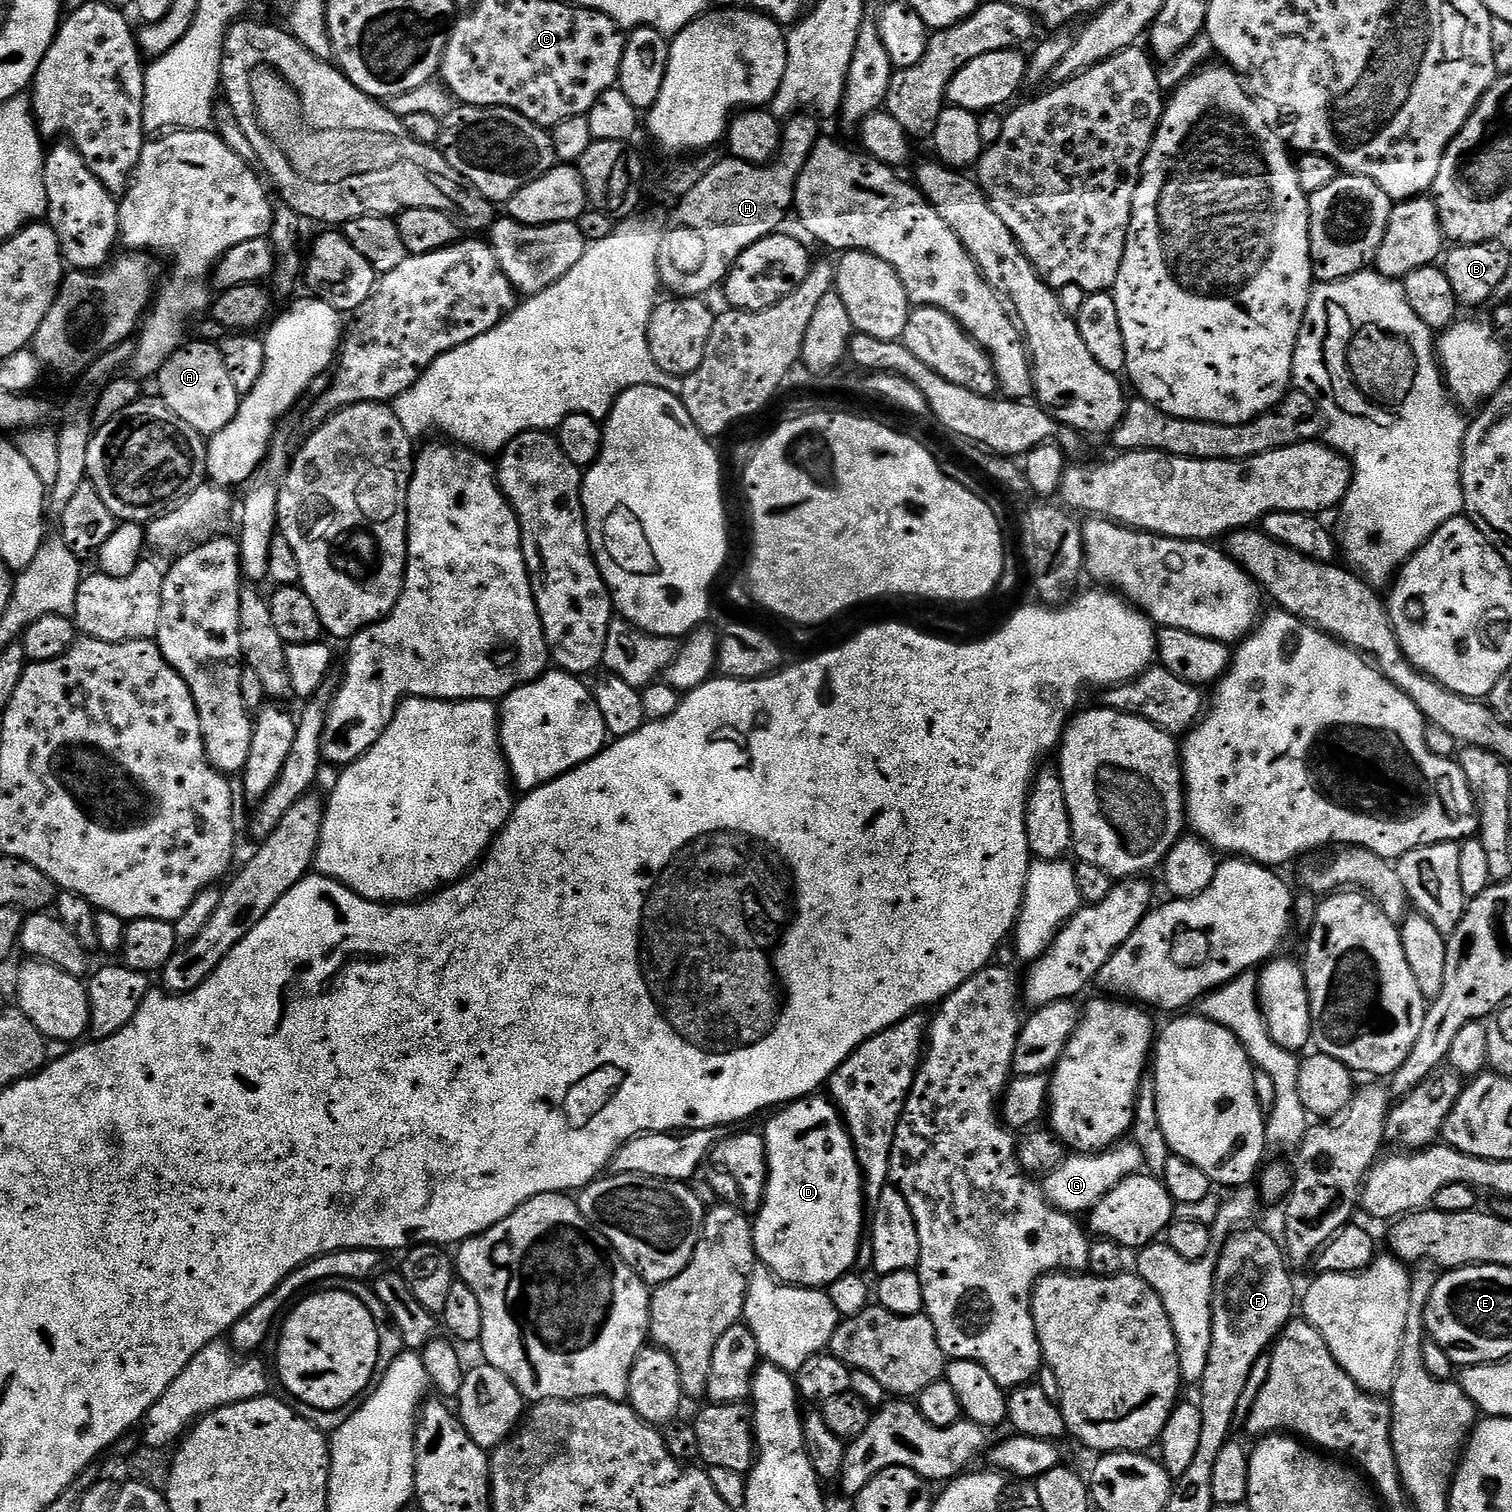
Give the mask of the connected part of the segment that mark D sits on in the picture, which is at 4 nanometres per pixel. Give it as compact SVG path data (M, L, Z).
M813 1094L805 1096L802 1100L793 1100L783 1105L779 1110L773 1111L769 1116L772 1117L769 1118L768 1125L762 1128L764 1145L768 1155L768 1181L764 1187L764 1200L760 1204L759 1212L755 1213L752 1226L756 1259L782 1284L796 1284L800 1288L818 1288L824 1290L831 1286L838 1278L849 1275L857 1267L856 1256L859 1254L862 1237L866 1232L864 1183L860 1181L860 1167L856 1161L852 1139L848 1137L848 1130L844 1127L843 1120L840 1119L840 1112L836 1109L836 1105L824 1094Z

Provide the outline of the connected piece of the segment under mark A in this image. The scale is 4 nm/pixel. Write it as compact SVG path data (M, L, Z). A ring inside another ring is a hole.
M196 338L193 344L185 343L161 366L158 373L159 380L159 399L163 400L171 412L178 414L178 418L182 418L182 422L186 422L186 426L194 426L194 430L198 430L205 438L218 434L218 430L222 430L222 426L230 426L234 414L238 414L238 406L242 397L238 394L238 390L234 390L234 385L230 382L230 373L226 371L226 362L222 362L219 343L209 342L204 338Z

